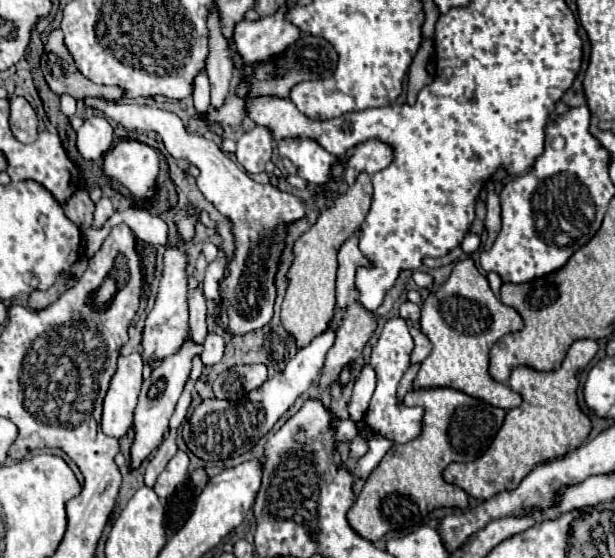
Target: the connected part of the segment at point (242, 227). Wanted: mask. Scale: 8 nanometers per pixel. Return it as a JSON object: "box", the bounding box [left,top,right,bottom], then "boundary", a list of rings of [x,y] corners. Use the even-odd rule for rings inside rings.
{"box":[85,98,305,336],"boundary":[[[87,98],[85,102],[103,110],[127,130],[157,132],[173,158],[185,158],[201,170],[197,188],[217,208],[217,212],[229,220],[231,234],[235,238],[235,252],[227,264],[229,274],[219,280],[221,328],[231,336],[243,336],[267,326],[273,318],[273,304],[277,296],[275,274],[285,250],[287,228],[305,218],[305,204],[297,196],[283,192],[273,184],[263,186],[253,182],[249,174],[231,162],[213,140],[189,134],[177,114],[157,108],[153,102],[146,102],[143,98],[107,102],[99,98]]]}

